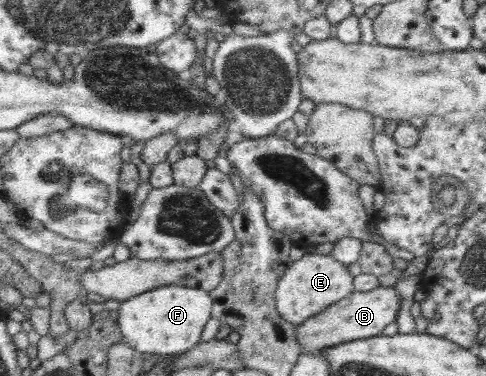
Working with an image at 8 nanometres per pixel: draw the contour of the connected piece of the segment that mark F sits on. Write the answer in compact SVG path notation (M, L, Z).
M159 287L121 303L118 309L120 331L125 341L137 351L160 357L179 356L201 342L203 328L212 318L214 304L213 297L202 288Z

